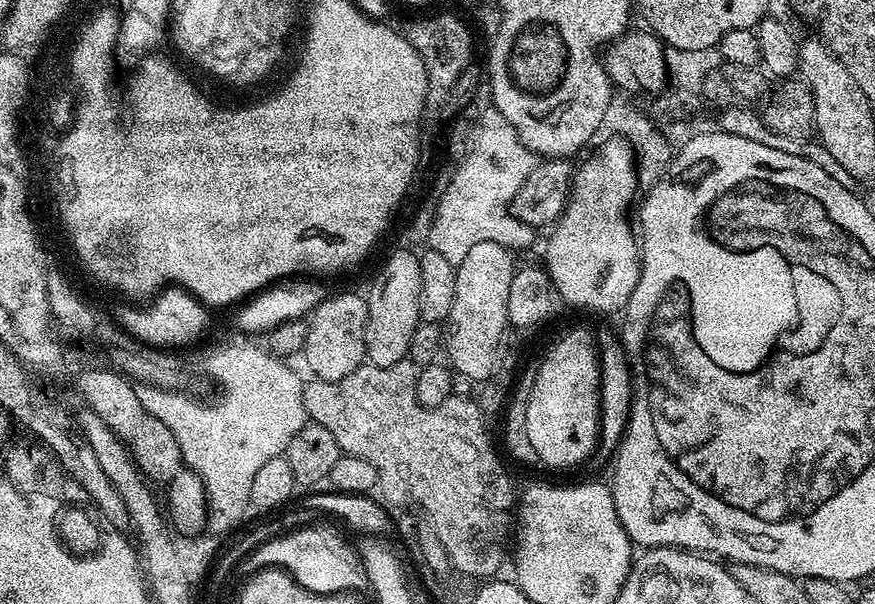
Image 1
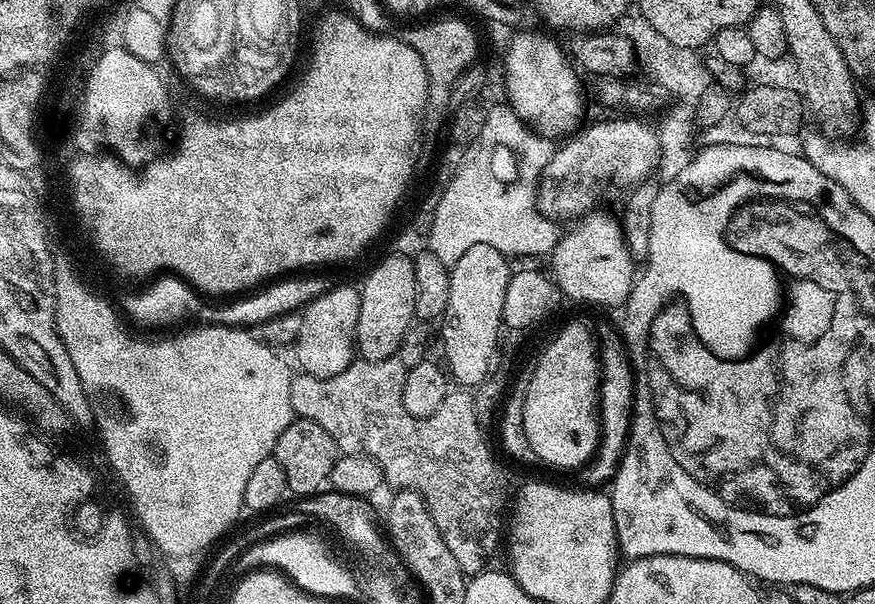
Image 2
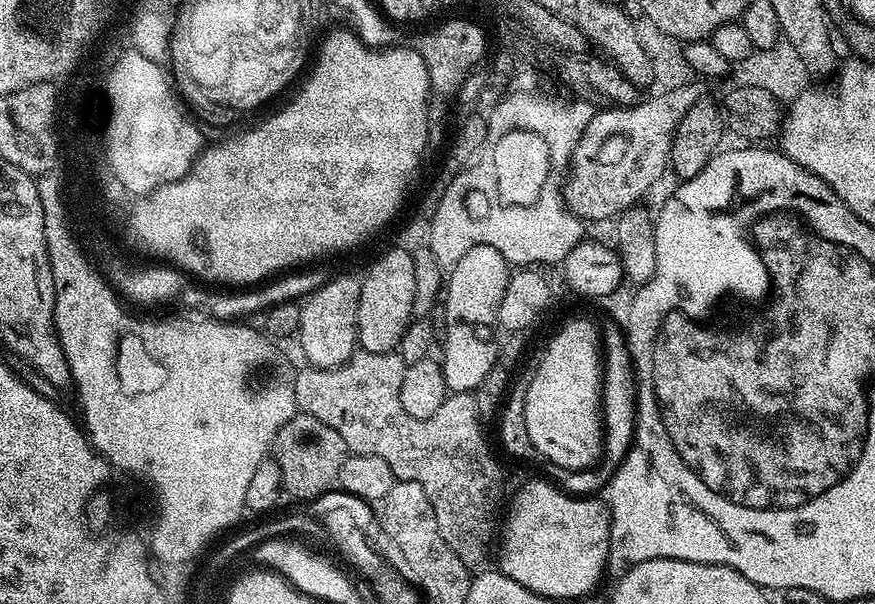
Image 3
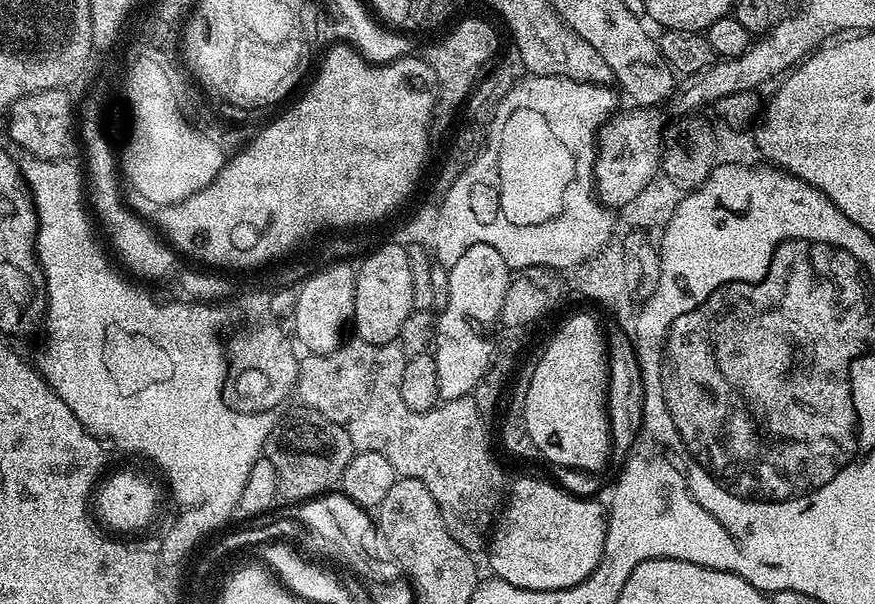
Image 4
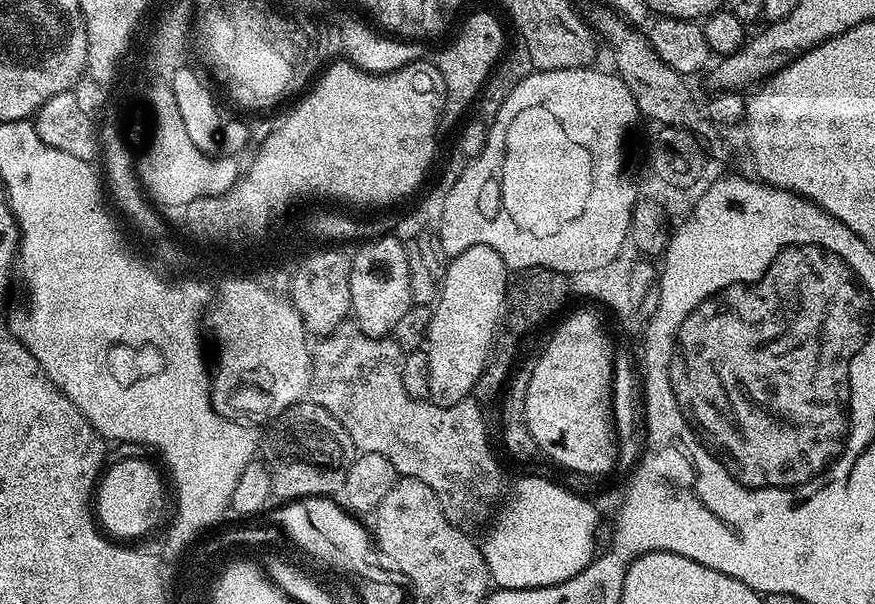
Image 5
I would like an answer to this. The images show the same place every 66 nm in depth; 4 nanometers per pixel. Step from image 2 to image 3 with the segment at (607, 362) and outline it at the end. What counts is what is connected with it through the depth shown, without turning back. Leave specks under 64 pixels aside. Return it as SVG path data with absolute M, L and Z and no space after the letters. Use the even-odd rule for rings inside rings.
M606 320L600 324L602 343L602 375L601 375L601 423L604 430L604 443L601 449L601 459L597 466L590 469L571 469L558 466L557 463L547 463L545 475L556 483L565 493L577 497L595 495L612 479L618 465L622 463L625 454L632 445L633 432L636 429L636 376L625 342L621 323L616 320Z

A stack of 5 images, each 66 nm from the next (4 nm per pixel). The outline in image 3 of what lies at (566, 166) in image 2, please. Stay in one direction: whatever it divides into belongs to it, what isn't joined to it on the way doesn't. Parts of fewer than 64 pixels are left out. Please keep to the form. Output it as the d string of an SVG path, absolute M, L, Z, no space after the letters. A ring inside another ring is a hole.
M699 82L695 87L660 96L645 107L637 103L629 108L608 106L593 111L586 130L582 130L574 146L568 185L562 188L562 199L571 212L585 222L611 221L627 208L637 207L643 201L640 199L657 187L655 179L664 165L673 124L705 92L705 85Z

